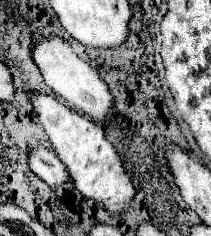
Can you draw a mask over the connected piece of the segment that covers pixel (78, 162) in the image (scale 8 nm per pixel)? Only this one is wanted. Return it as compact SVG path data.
M31 91L27 93L33 105L33 113L37 115L37 123L45 129L55 153L65 163L77 191L81 191L83 197L89 197L93 201L99 201L107 211L121 211L133 201L133 185L129 175L123 169L121 157L113 149L113 145L105 139L105 133L101 127L97 127L91 119L83 117L79 111L69 109L67 105L61 105L55 97Z

